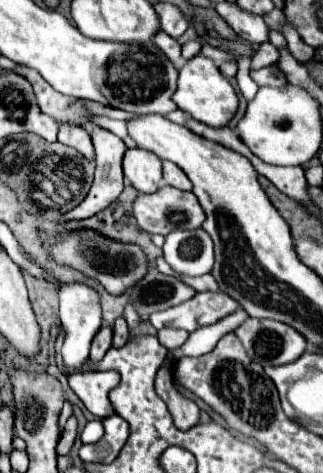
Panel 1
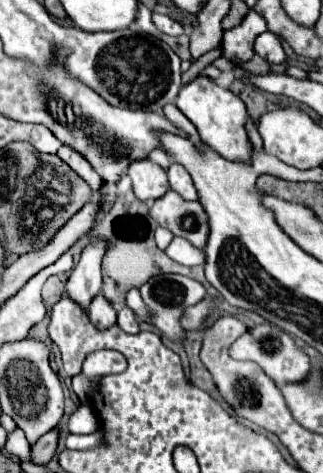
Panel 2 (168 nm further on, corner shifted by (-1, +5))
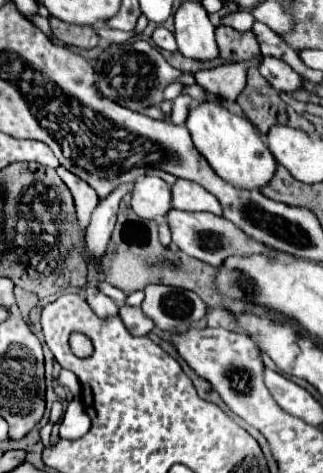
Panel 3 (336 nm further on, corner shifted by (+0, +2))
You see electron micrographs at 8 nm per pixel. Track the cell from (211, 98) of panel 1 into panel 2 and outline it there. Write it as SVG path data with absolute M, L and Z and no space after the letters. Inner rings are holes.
M197 76L191 84L181 88L177 98L177 108L193 122L201 142L205 142L211 150L215 150L217 154L221 154L225 160L231 160L231 162L245 162L245 164L251 162L253 148L245 130L247 110L241 98L235 96L231 90L217 86L209 78Z

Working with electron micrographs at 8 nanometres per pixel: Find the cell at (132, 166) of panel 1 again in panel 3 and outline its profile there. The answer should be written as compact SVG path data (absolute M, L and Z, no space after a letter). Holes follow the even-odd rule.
M140 177L132 189L132 209L142 219L164 217L170 209L170 185L160 177Z

